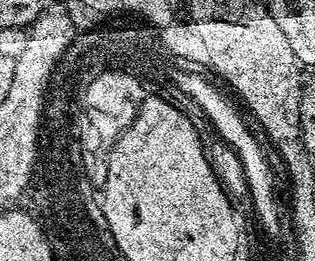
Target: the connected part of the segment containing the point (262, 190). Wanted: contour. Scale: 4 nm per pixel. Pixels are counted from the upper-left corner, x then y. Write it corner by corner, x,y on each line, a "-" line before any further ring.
180,68
176,69
175,72
173,86
181,89
182,92
188,93
204,109
205,116
211,121
218,137
230,145
240,158
240,162
244,166
245,180
248,182
249,192
252,194
254,209
259,212
260,210
273,209
275,206
275,182
271,179
271,166
267,163
267,158
263,155
258,140
251,135
250,128
243,123
244,115
242,113
239,115
235,111
236,103
230,97
227,99
213,83
206,82
207,78
204,75
190,74

